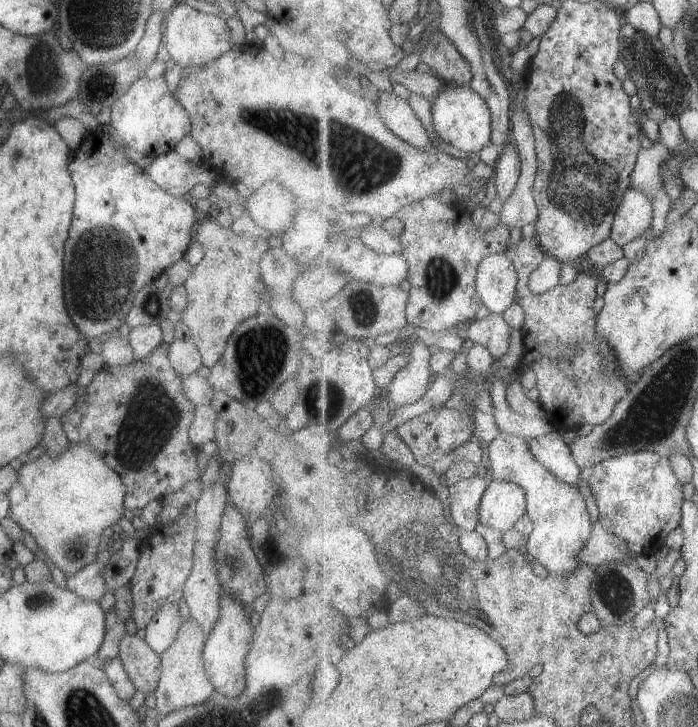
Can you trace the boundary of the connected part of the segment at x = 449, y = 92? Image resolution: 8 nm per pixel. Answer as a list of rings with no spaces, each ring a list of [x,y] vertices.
[[[448,85],[433,110],[434,127],[441,138],[460,150],[479,153],[493,143],[493,112],[486,99],[471,86]]]

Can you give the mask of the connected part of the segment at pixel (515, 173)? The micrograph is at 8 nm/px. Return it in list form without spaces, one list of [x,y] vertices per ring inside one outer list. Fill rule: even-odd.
[[[509,145],[500,151],[495,168],[497,172],[497,192],[499,198],[506,204],[511,194],[516,190],[523,167],[522,157],[519,153],[519,146]]]

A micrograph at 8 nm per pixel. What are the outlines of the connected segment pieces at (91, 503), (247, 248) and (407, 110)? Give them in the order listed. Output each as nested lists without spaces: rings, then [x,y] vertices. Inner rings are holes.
[[[72,443],[60,454],[25,459],[17,481],[7,492],[9,517],[35,538],[39,548],[66,576],[96,562],[100,549],[112,543],[109,529],[124,516],[126,485],[88,443]]]
[[[214,221],[201,223],[196,238],[203,246],[204,256],[199,264],[193,266],[184,284],[189,303],[180,319],[186,324],[191,340],[197,344],[203,366],[211,368],[220,360],[220,354],[224,354],[226,338],[232,330],[236,330],[242,320],[260,312],[259,294],[266,289],[266,284],[259,264],[270,246],[262,237],[242,237],[229,226]]]
[[[381,91],[376,104],[383,121],[406,142],[424,150],[434,146],[424,122],[418,118],[408,99],[393,91]]]

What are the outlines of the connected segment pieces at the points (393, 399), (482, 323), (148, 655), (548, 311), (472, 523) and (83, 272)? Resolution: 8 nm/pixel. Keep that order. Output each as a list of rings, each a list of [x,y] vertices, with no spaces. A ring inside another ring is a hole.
[[[415,339],[412,350],[411,364],[400,372],[384,392],[387,397],[387,406],[399,408],[414,404],[422,400],[431,389],[435,377],[431,369],[431,360],[437,348],[426,346],[419,339]]]
[[[491,313],[483,319],[475,319],[468,328],[468,337],[475,343],[486,346],[498,361],[510,352],[514,328],[502,314]]]
[[[126,636],[119,644],[119,656],[137,690],[154,693],[161,675],[161,655],[141,636]]]
[[[537,238],[525,240],[514,247],[509,247],[508,253],[516,263],[520,273],[519,292],[517,300],[526,312],[526,321],[522,332],[524,334],[524,354],[520,364],[512,371],[508,378],[508,386],[514,379],[521,377],[523,372],[533,369],[538,375],[538,389],[540,398],[544,404],[550,420],[557,426],[558,430],[580,429],[586,424],[593,424],[595,427],[612,418],[615,408],[620,401],[630,392],[636,380],[624,377],[619,373],[620,355],[615,353],[609,339],[603,339],[597,335],[597,320],[599,317],[594,302],[598,300],[598,282],[601,275],[599,270],[581,271],[579,268],[578,278],[568,285],[558,285],[545,293],[538,294],[530,288],[530,279],[542,263],[547,259],[548,252],[544,250]]]
[[[483,472],[450,486],[452,516],[454,523],[462,529],[462,532],[475,531],[478,528],[482,501],[491,483],[490,474]]]
[[[141,76],[132,83],[127,93],[111,106],[111,122],[108,128],[104,129],[101,127],[98,130],[91,131],[89,136],[84,139],[84,142],[81,142],[81,145],[72,153],[68,170],[70,170],[73,183],[75,184],[75,205],[73,208],[72,230],[70,230],[70,236],[66,240],[66,256],[64,256],[64,298],[66,298],[66,308],[68,308],[68,314],[70,314],[72,322],[88,340],[92,338],[104,339],[107,335],[117,333],[118,328],[127,322],[126,315],[130,312],[138,291],[143,286],[152,284],[169,266],[172,266],[180,259],[184,259],[184,254],[186,254],[188,247],[192,244],[190,228],[194,226],[196,213],[188,200],[184,199],[184,197],[175,197],[168,194],[145,173],[144,169],[136,165],[136,163],[130,162],[128,156],[126,156],[128,150],[134,150],[134,152],[140,152],[144,156],[151,156],[155,159],[157,156],[175,151],[176,144],[184,136],[188,135],[190,131],[191,122],[188,113],[179,101],[170,95],[166,79],[158,77],[150,80],[145,76]]]

